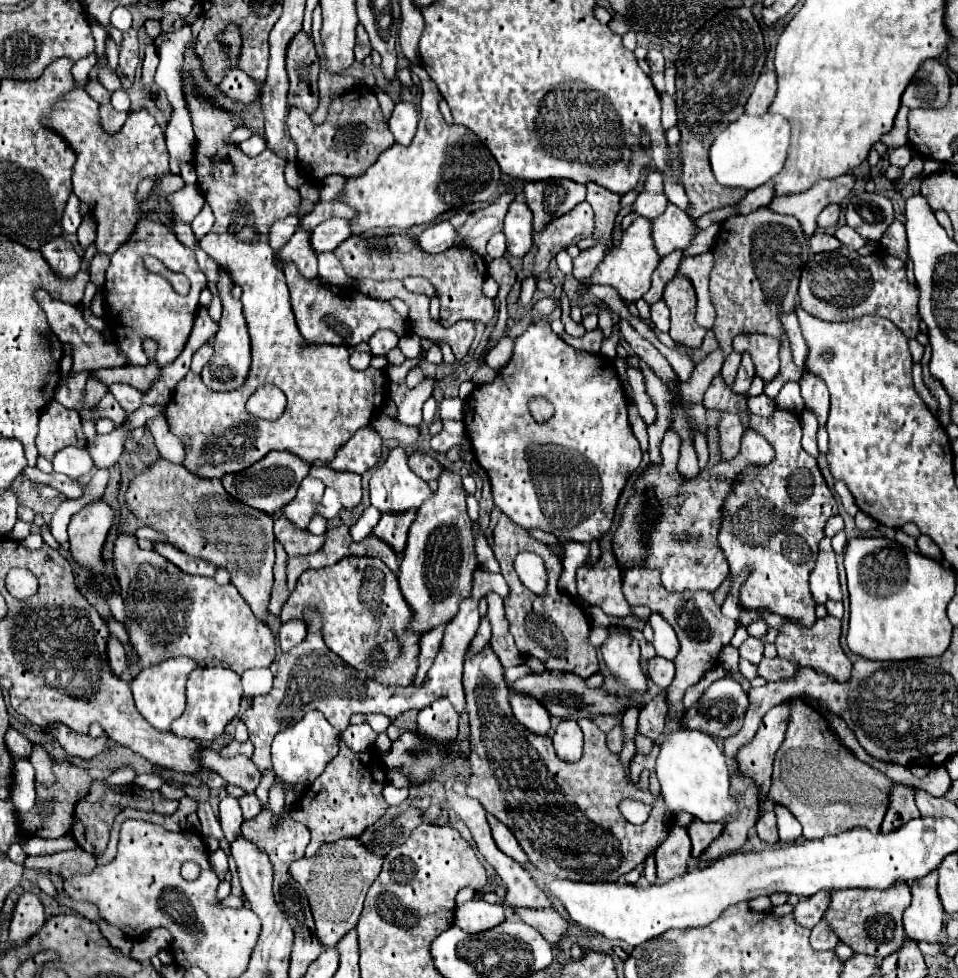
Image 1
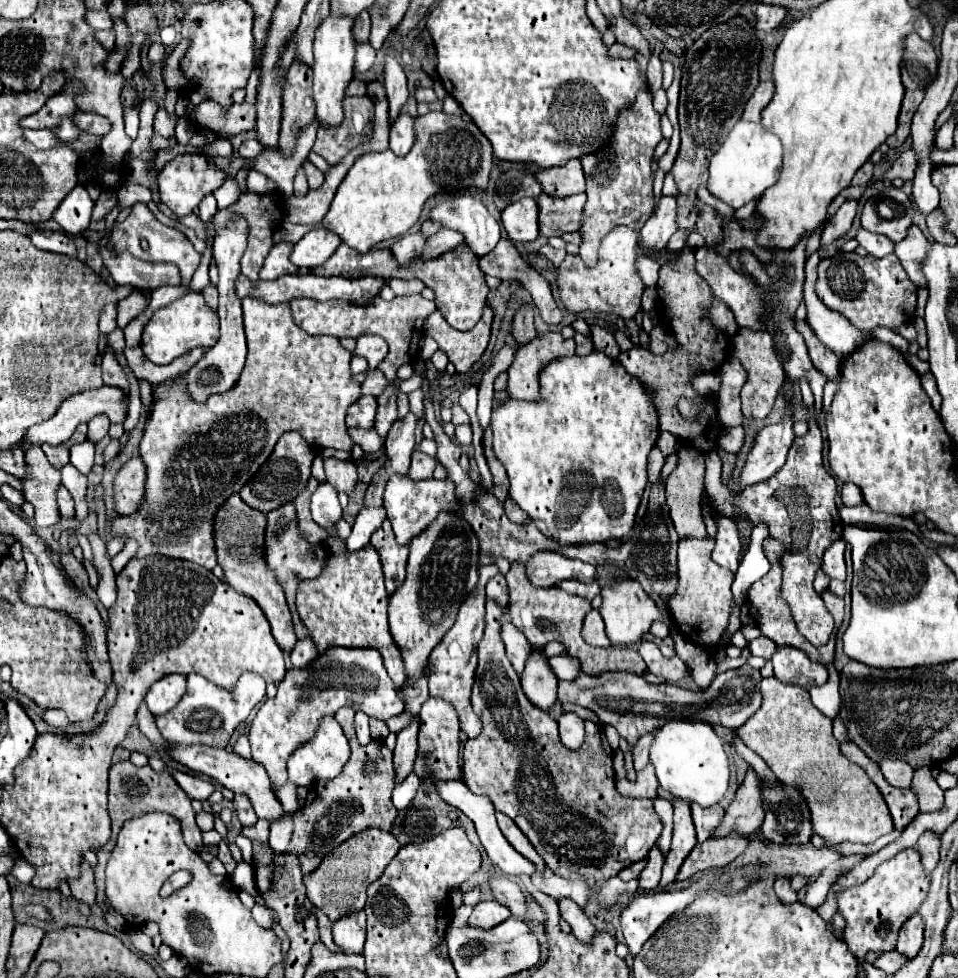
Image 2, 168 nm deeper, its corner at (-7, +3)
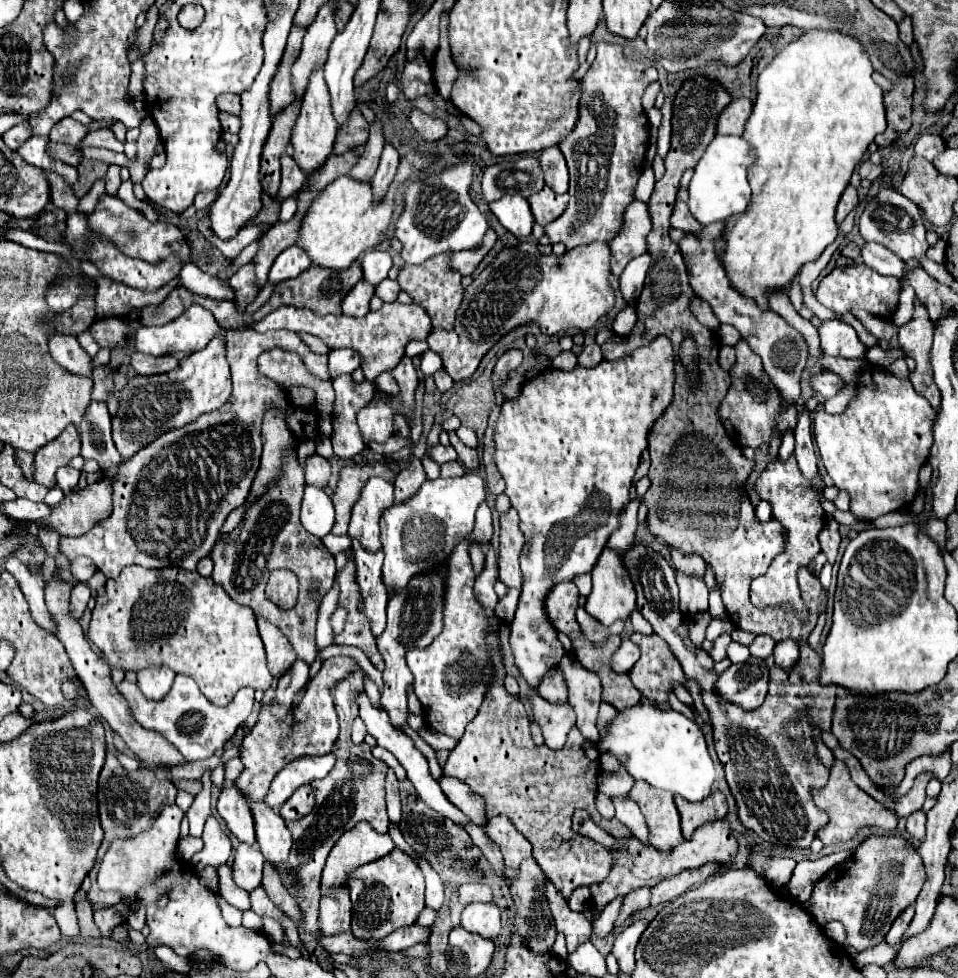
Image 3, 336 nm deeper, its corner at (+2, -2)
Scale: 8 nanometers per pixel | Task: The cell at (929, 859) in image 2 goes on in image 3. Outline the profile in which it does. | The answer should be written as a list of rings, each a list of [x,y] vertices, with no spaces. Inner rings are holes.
[[[921,810],[907,818],[907,834],[913,838],[913,842],[925,840],[925,814]]]

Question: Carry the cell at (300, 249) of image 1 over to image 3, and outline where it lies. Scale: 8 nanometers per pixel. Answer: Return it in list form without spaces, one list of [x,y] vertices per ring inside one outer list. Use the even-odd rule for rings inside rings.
[[[249,262],[245,264],[243,268],[239,268],[231,280],[229,280],[229,286],[235,290],[235,304],[239,308],[245,308],[249,306],[257,294],[259,294],[259,286],[257,286],[257,278],[255,278],[255,264]]]

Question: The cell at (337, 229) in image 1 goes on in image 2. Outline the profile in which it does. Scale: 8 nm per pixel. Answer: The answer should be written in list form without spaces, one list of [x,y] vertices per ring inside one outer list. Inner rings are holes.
[[[326,229],[308,231],[292,249],[290,261],[298,267],[318,267],[322,265],[340,245],[340,237],[328,233]]]

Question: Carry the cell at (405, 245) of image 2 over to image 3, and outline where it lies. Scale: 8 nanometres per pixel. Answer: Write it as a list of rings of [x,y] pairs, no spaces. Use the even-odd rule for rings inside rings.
[[[371,250],[365,254],[365,258],[361,260],[363,266],[363,278],[369,280],[371,284],[379,284],[381,280],[385,280],[389,268],[393,266],[393,258],[389,252],[381,252],[381,250]]]

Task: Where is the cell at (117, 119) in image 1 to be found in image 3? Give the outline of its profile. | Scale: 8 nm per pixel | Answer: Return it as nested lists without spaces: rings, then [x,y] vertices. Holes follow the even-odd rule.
[[[63,118],[59,124],[53,126],[49,140],[53,142],[63,142],[63,144],[77,144],[79,140],[83,140],[87,136],[87,126],[73,120],[73,118]]]

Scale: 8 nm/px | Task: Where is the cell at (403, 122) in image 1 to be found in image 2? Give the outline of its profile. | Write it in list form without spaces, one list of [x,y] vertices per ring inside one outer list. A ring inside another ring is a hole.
[[[400,113],[390,129],[390,151],[396,157],[404,157],[414,145],[414,119],[408,113]]]

